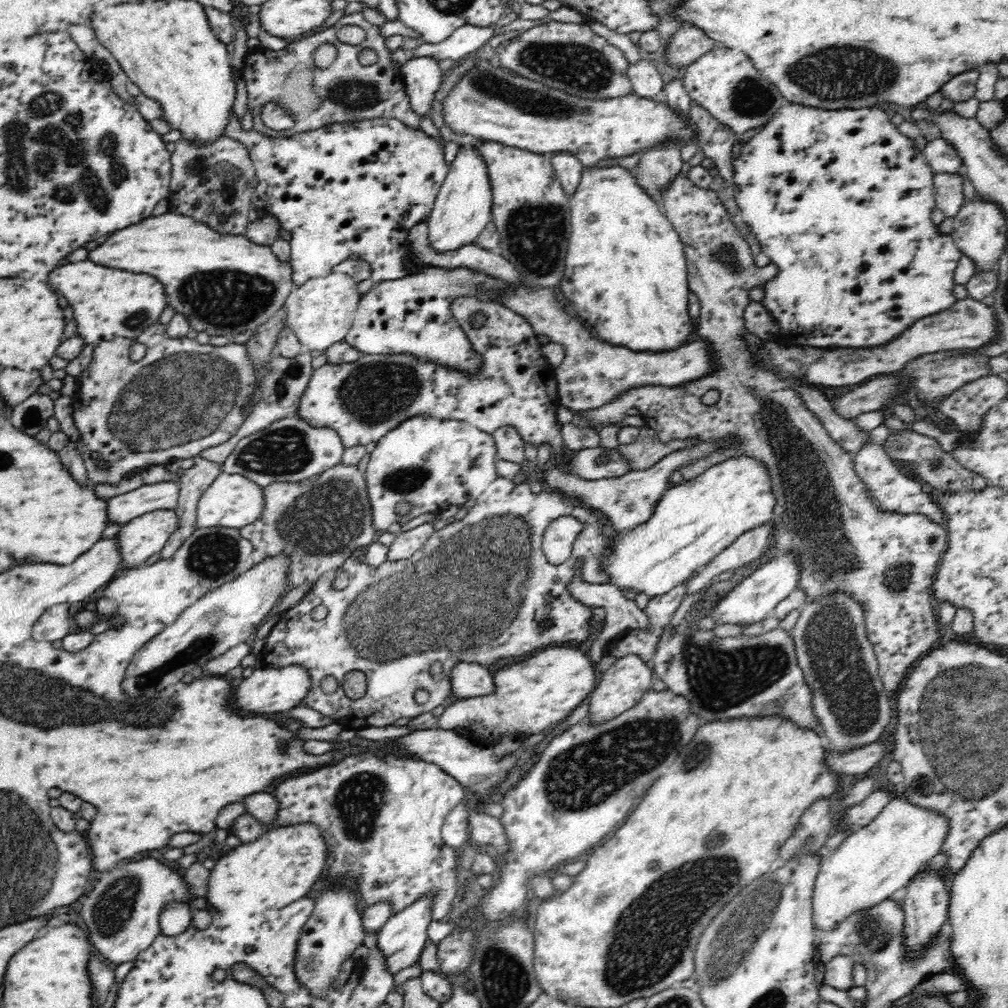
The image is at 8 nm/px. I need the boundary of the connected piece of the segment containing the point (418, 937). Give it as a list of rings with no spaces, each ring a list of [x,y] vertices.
[[[420,897],[404,910],[394,913],[376,933],[376,949],[386,957],[386,971],[394,977],[400,970],[414,966],[426,946],[426,928],[430,924],[430,899]]]

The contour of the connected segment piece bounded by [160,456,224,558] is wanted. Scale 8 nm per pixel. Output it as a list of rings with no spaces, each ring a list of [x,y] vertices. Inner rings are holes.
[[[194,457],[191,468],[184,470],[178,482],[178,500],[174,510],[180,524],[160,551],[161,558],[170,558],[182,542],[197,529],[198,501],[206,489],[223,473],[223,464],[202,457]]]

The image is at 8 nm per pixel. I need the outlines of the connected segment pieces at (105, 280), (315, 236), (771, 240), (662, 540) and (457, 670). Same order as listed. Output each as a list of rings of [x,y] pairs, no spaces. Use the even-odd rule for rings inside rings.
[[[93,262],[64,263],[50,272],[46,280],[54,286],[54,292],[62,294],[73,310],[69,334],[76,334],[84,344],[96,344],[112,338],[134,338],[148,326],[157,322],[160,312],[168,302],[164,298],[162,284],[148,274],[132,274],[124,270],[106,268]]]
[[[232,116],[230,122],[226,126],[227,138],[236,140],[240,145],[246,148],[246,152],[250,155],[250,160],[255,169],[256,183],[254,183],[254,191],[250,194],[250,206],[260,215],[274,215],[280,223],[280,228],[284,232],[290,233],[290,254],[288,262],[292,263],[292,279],[296,286],[302,286],[307,280],[318,276],[328,276],[333,273],[333,268],[341,262],[350,259],[352,254],[356,254],[360,259],[366,261],[371,268],[371,280],[377,284],[385,280],[396,280],[404,278],[407,273],[412,274],[413,261],[417,261],[416,256],[410,251],[408,243],[408,232],[410,228],[414,228],[416,224],[424,223],[429,218],[430,212],[434,208],[435,198],[439,190],[447,178],[449,167],[446,166],[443,148],[438,145],[436,140],[428,138],[422,130],[407,127],[404,123],[397,119],[374,118],[350,123],[335,123],[319,127],[318,130],[310,130],[302,134],[291,135],[288,137],[270,138],[268,135],[262,135],[260,132],[252,130],[252,132],[244,132],[241,123]]]
[[[788,103],[782,106],[781,110],[776,112],[774,118],[770,120],[764,128],[752,138],[748,140],[744,146],[741,146],[740,154],[734,156],[733,160],[734,168],[734,184],[735,188],[735,199],[736,204],[742,211],[742,221],[744,222],[744,228],[750,230],[752,234],[755,235],[756,242],[755,245],[761,247],[761,252],[768,256],[770,262],[776,265],[778,272],[774,274],[774,278],[770,278],[764,284],[758,287],[762,287],[762,300],[758,300],[758,304],[762,305],[770,316],[772,320],[778,323],[778,334],[774,336],[775,340],[782,345],[786,346],[805,346],[805,347],[816,347],[819,349],[868,349],[868,348],[880,348],[881,345],[886,345],[892,340],[896,340],[901,333],[904,333],[913,322],[924,320],[925,317],[930,317],[933,314],[940,313],[941,310],[949,309],[950,306],[954,305],[957,299],[952,295],[952,287],[954,284],[953,271],[957,266],[957,262],[960,260],[961,251],[958,250],[957,244],[953,242],[950,235],[941,234],[937,229],[937,226],[932,223],[930,216],[932,216],[932,210],[936,207],[936,201],[933,189],[933,177],[935,173],[932,167],[930,167],[929,162],[926,160],[923,151],[918,151],[915,146],[915,140],[911,140],[900,134],[896,130],[896,125],[892,124],[888,120],[888,116],[884,114],[884,110],[880,108],[870,108],[861,107],[858,111],[850,110],[849,108],[844,108],[843,110],[818,110],[817,107],[802,106],[800,103]]]
[[[739,455],[707,467],[702,474],[681,485],[669,485],[646,522],[629,531],[615,534],[617,539],[612,541],[612,548],[604,558],[604,573],[609,577],[607,584],[618,587],[623,593],[635,591],[646,595],[650,600],[660,598],[674,587],[686,584],[700,568],[718,556],[739,536],[757,526],[766,525],[773,517],[776,504],[772,478],[769,476],[768,467],[760,460]]]
[[[459,661],[449,667],[448,677],[452,683],[452,697],[445,705],[465,698],[484,696],[494,690],[492,673],[476,662]]]

